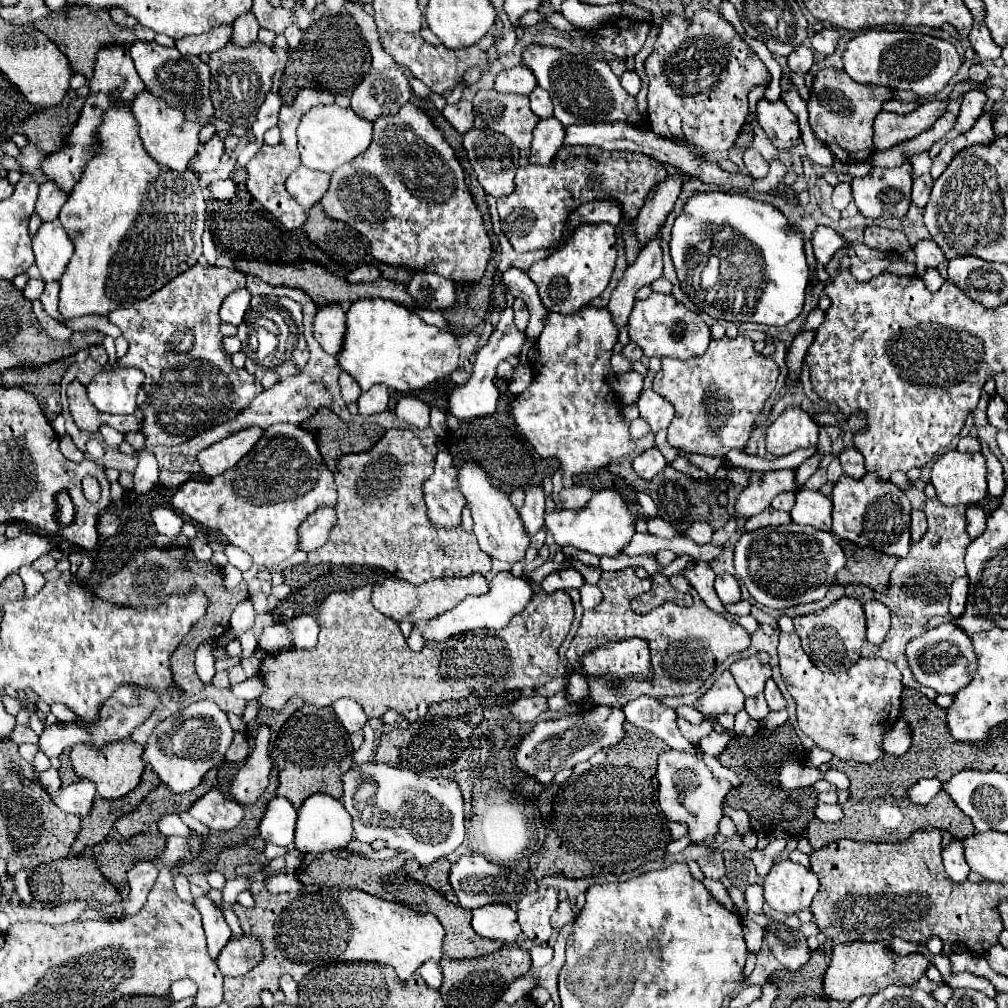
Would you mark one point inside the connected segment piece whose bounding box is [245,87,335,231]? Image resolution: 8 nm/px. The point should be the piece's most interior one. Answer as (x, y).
(267, 172)

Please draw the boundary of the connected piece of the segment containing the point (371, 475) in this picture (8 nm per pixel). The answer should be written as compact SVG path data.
M387 429L383 439L369 451L369 453L349 453L349 455L343 455L339 457L337 461L337 473L335 473L335 483L337 483L337 491L339 491L339 497L337 497L337 525L333 527L331 535L329 535L329 541L319 549L319 551L311 551L309 557L313 565L309 563L301 563L297 567L293 567L293 573L287 575L287 583L291 585L291 593L293 593L293 587L301 587L305 581L303 581L303 575L301 573L317 573L317 567L319 563L359 563L359 565L365 565L365 567L383 567L383 571L389 571L393 577L399 577L399 579L405 579L409 583L425 583L425 581L431 581L431 579L441 579L441 577L465 577L465 575L471 575L471 573L487 573L491 569L491 559L487 557L487 553L483 553L477 545L477 539L473 533L469 531L463 531L463 527L459 525L457 529L433 529L433 525L429 523L429 517L427 517L427 505L425 505L425 499L423 499L423 483L429 479L429 475L433 475L433 465L435 465L435 457L431 453L427 453L427 449L421 445L419 437L413 433L413 431L401 431L401 429Z

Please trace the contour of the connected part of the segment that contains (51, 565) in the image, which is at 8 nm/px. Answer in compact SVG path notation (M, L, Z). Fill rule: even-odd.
M43 555L43 557L39 557L37 561L33 561L33 569L41 571L41 573L55 569L55 565L57 565L57 561L55 561L51 555Z

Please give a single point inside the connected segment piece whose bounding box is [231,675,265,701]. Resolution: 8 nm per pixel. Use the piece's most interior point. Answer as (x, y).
(251, 689)

